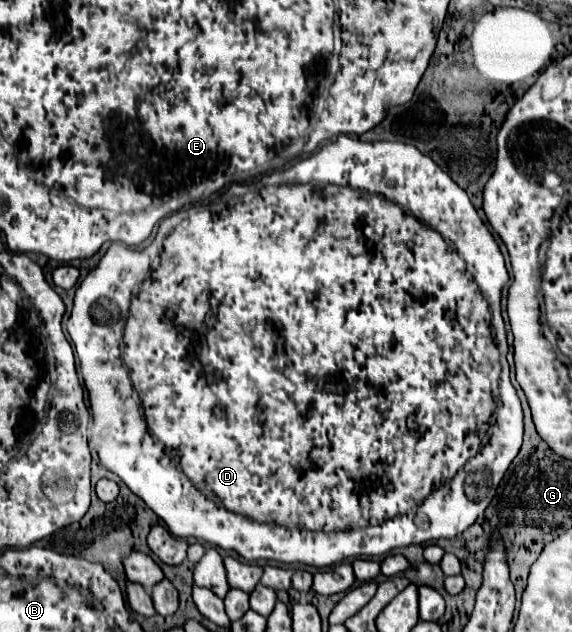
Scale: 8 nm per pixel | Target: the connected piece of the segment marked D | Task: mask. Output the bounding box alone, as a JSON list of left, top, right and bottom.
[67,136,523,568]

